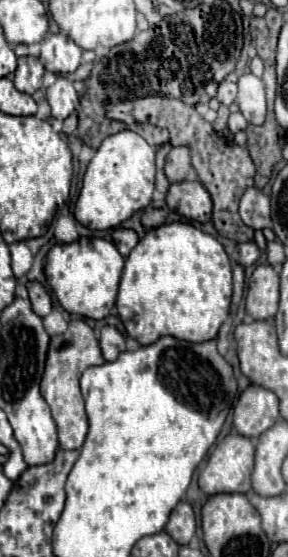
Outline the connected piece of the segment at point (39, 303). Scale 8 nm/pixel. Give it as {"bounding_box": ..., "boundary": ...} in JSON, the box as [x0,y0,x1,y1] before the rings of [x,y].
{"bounding_box":[25,281,51,317],"boundary":[[[29,281],[25,287],[29,291],[29,299],[31,299],[33,311],[39,317],[47,317],[49,311],[51,311],[51,299],[49,299],[49,293],[45,291],[45,287],[41,283],[37,283],[37,281]]]}

